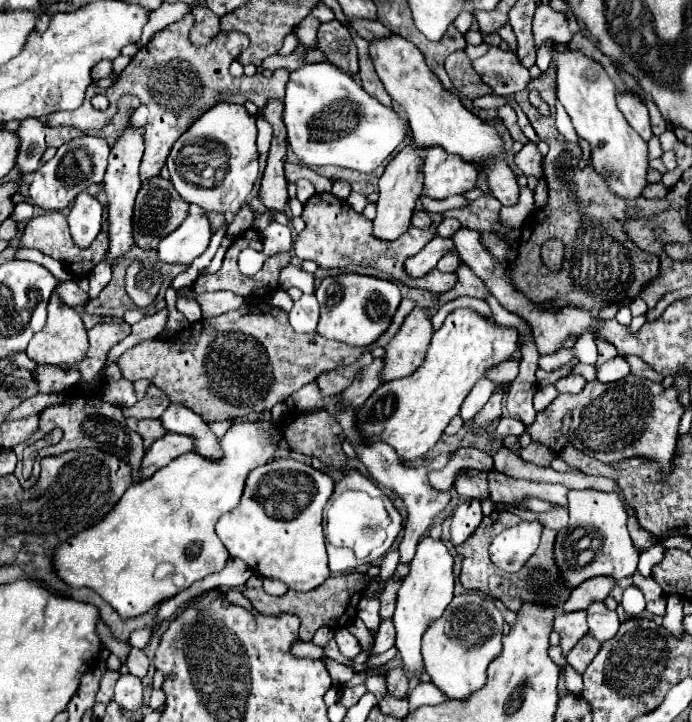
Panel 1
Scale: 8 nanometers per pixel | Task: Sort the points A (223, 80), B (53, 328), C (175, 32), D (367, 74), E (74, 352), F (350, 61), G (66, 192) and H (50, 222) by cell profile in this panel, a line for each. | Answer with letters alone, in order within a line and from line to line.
A C
B E
D
F
G
H

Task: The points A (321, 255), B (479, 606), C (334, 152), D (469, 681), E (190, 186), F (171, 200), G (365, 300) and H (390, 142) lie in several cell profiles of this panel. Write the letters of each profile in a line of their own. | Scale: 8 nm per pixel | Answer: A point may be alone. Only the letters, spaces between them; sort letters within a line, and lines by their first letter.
A
B D
C H
E
F
G

